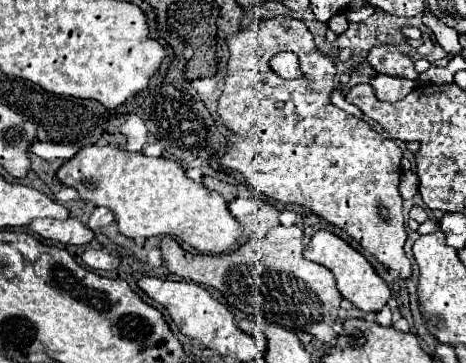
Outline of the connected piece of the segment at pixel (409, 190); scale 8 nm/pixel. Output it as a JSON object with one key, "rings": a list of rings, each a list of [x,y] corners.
{"rings":[[[404,171],[402,177],[400,177],[398,189],[400,189],[400,195],[402,195],[404,199],[412,199],[412,197],[416,195],[416,191],[418,191],[418,177],[416,177],[416,173]]]}

